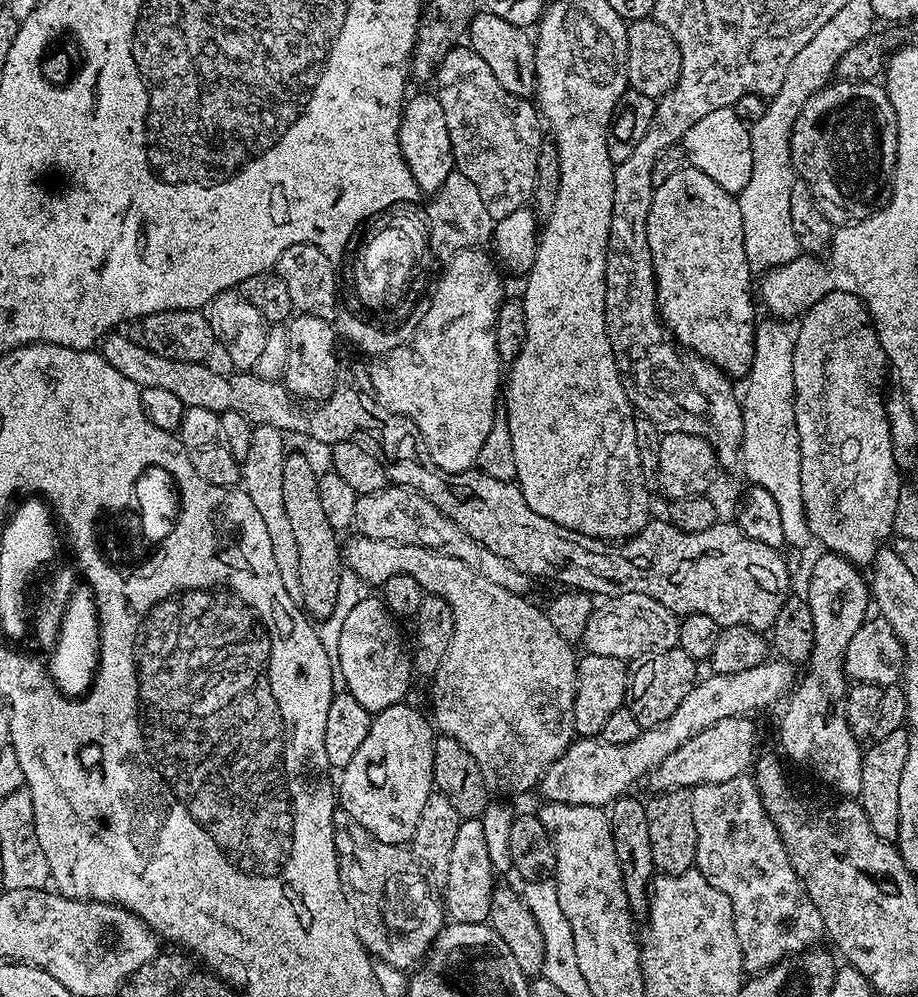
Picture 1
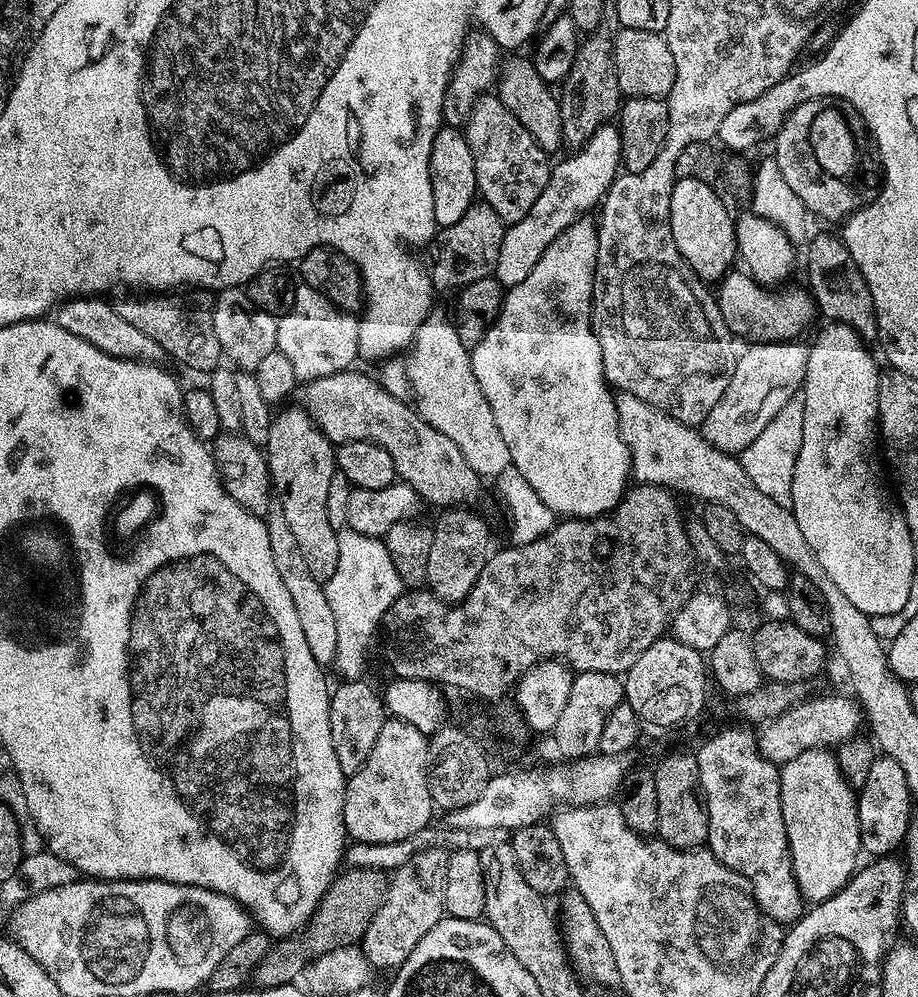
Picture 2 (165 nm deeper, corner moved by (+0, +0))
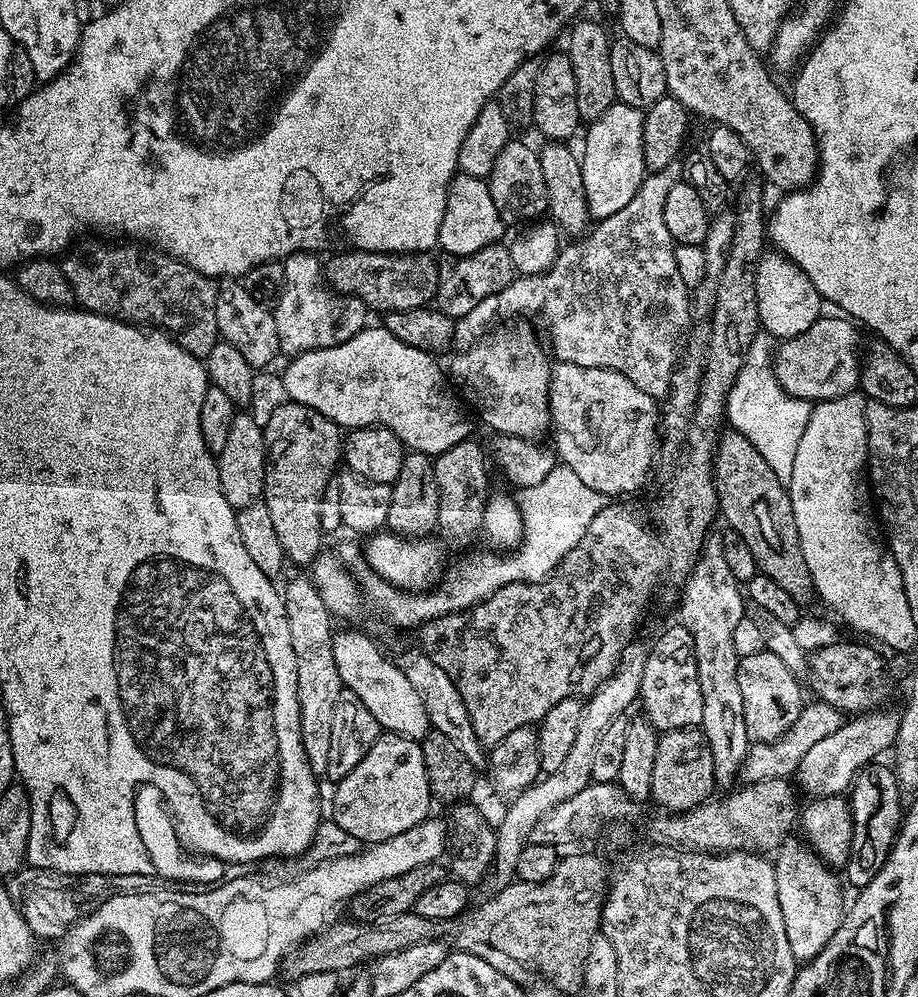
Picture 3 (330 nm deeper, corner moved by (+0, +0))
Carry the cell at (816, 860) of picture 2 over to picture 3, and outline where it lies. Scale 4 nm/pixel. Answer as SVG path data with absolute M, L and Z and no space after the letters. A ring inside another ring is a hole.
M793 838L785 839L779 848L774 852L774 867L776 870L776 885L778 886L778 906L782 906L782 922L786 924L786 942L790 944L790 954L797 962L807 962L814 959L817 954L822 950L822 946L826 946L826 942L834 936L834 930L838 930L840 925L840 917L842 915L842 904L840 908L840 880L827 868L825 861L821 857L817 856L812 851L811 847L807 843L792 840Z

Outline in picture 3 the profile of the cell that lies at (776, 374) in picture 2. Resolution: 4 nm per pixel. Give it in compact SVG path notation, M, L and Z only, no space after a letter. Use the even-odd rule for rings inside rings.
M822 315L806 332L781 341L774 352L776 377L781 386L801 402L833 400L857 391L862 367L858 350L859 329L847 317Z

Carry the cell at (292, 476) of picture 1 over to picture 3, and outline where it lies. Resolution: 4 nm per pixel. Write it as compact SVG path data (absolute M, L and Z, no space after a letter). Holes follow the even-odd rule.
M291 402L278 406L268 424L263 425L264 447L268 449L268 460L264 463L264 494L262 503L270 510L270 519L274 522L274 534L282 542L282 550L289 561L310 566L321 555L322 518L320 503L326 486L334 478L336 463L342 460L342 432L332 420L327 420L318 410L310 406Z

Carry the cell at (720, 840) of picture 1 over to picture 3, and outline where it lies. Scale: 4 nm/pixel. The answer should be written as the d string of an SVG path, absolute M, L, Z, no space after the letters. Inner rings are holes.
M709 535L704 541L704 550L684 581L682 591L678 620L694 642L698 686L702 689L702 722L699 727L710 746L717 781L737 779L750 745L742 710L742 693L738 690L740 657L734 650L734 626L745 619L746 598L734 574L730 574L719 535Z

